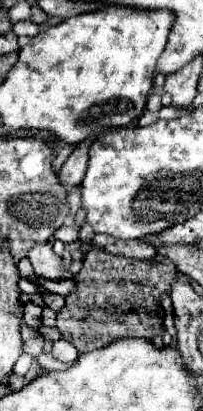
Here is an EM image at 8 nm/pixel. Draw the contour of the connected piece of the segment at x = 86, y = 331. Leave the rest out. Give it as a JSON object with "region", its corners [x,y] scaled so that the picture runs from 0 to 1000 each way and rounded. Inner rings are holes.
{"region":[[[448,606],[419,616],[419,635],[399,659],[369,669],[369,708],[320,723],[310,757],[281,762],[281,800],[300,805],[310,825],[350,830],[389,859],[438,859],[488,844],[527,844],[547,830],[626,825],[626,820],[695,820],[754,830],[783,815],[793,776],[783,747],[803,718],[842,713],[842,674],[862,674],[862,645],[793,620],[764,625],[773,640],[675,635],[635,625],[576,625],[517,616],[498,606]],[[576,766],[635,766],[635,805],[478,805],[458,781],[576,781]],[[379,771],[379,781],[360,781]],[[685,776],[685,791],[665,786]]]}

